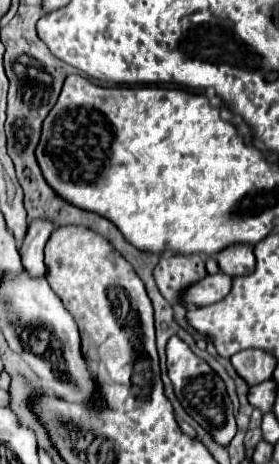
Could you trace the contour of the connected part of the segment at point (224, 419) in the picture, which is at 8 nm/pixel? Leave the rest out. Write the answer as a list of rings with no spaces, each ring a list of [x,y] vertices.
[[[172,338],[168,342],[166,354],[168,354],[168,376],[172,380],[176,398],[180,400],[180,404],[184,406],[184,410],[204,430],[210,432],[210,436],[214,438],[216,444],[228,446],[230,440],[236,434],[236,420],[234,420],[232,402],[230,402],[228,394],[226,394],[226,386],[224,386],[222,378],[218,378],[214,374],[214,370],[202,358],[198,358],[184,342],[180,342],[180,338]]]

